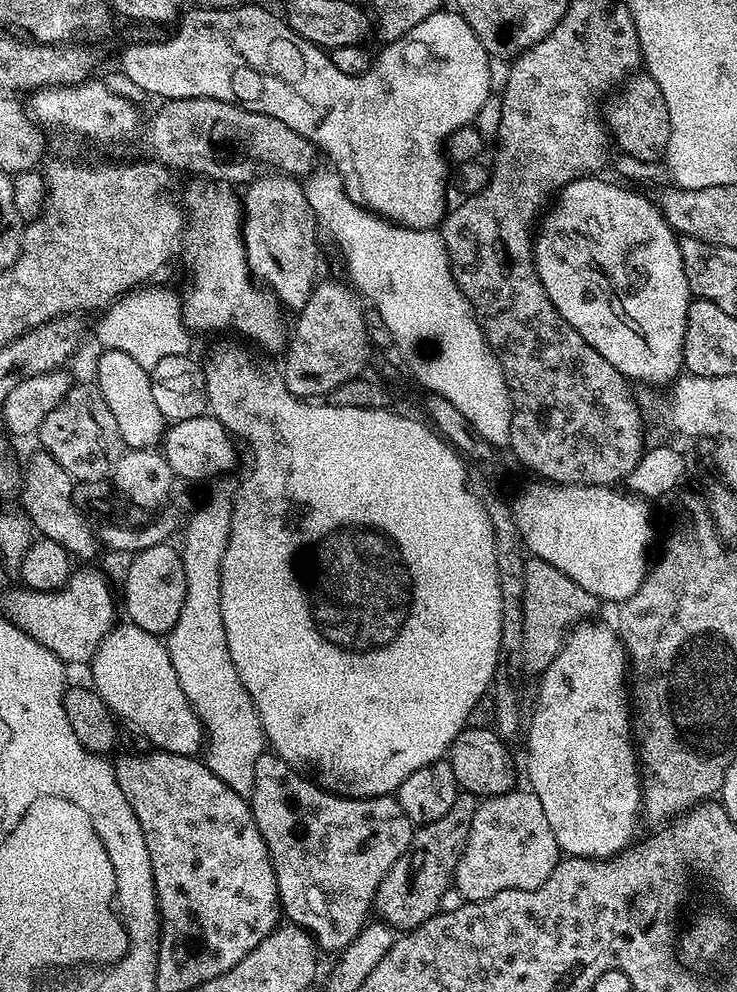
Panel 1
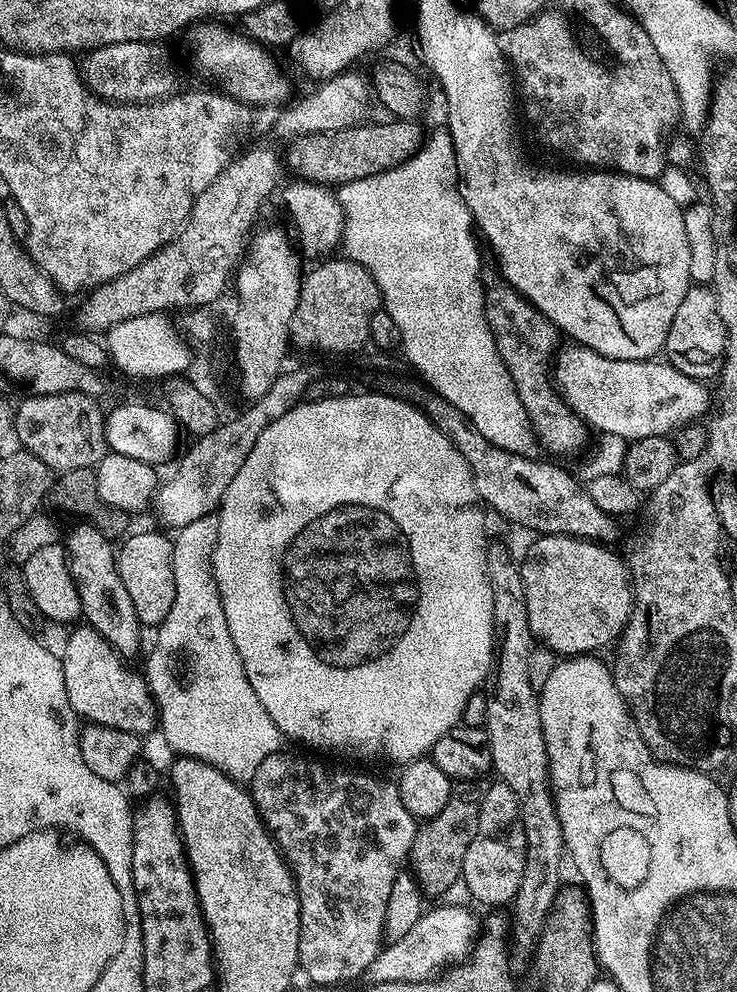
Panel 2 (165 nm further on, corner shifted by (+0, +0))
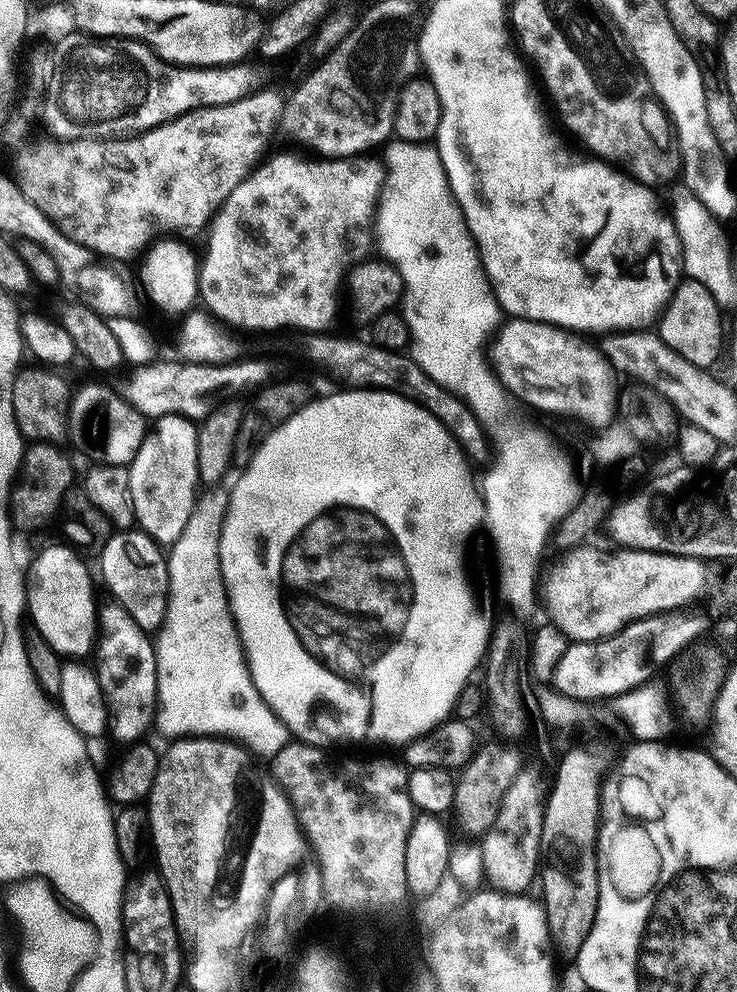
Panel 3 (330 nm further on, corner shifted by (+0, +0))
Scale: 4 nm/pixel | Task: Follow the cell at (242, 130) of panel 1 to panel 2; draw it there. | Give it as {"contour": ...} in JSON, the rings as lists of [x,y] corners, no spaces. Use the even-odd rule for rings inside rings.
{"contour":[[[395,118],[389,121],[378,124],[366,122],[344,131],[299,136],[291,143],[290,154],[286,156],[287,165],[289,162],[301,179],[325,186],[339,186],[358,178],[384,173],[408,161],[424,141],[421,123]]]}

